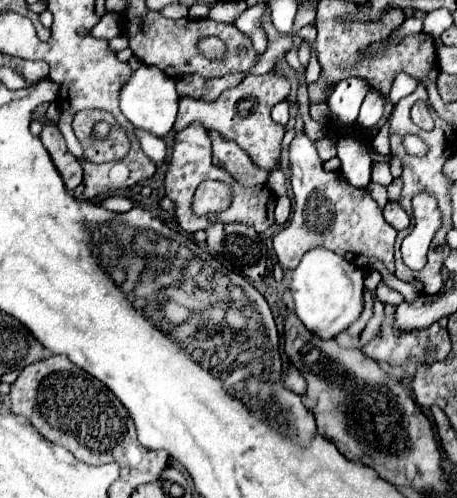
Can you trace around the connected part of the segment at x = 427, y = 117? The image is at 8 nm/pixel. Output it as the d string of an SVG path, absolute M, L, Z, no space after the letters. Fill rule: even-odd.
M418 101L413 105L411 118L423 130L431 131L434 128L434 121L431 117L429 107L423 101Z

